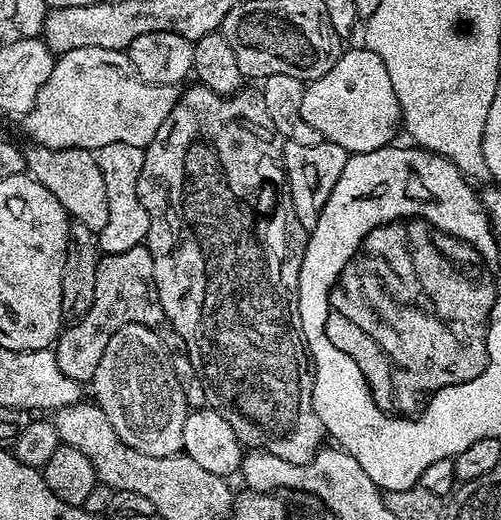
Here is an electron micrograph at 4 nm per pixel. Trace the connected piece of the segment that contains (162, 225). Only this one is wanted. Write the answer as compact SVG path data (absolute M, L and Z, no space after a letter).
M194 84L191 90L183 89L172 112L168 112L164 124L160 124L156 136L144 149L146 155L138 181L138 195L150 221L145 245L149 247L155 262L155 288L168 322L187 345L187 352L208 391L209 405L222 414L228 424L232 424L236 436L247 447L263 450L272 456L280 456L280 460L303 466L314 459L324 439L322 415L312 404L312 388L315 384L312 363L298 325L298 285L304 277L308 231L300 224L294 211L290 186L286 183L286 172L280 161L280 135L272 124L272 116L268 116L268 108L261 93L257 89L243 88L237 94L227 96L212 92L201 84Z

